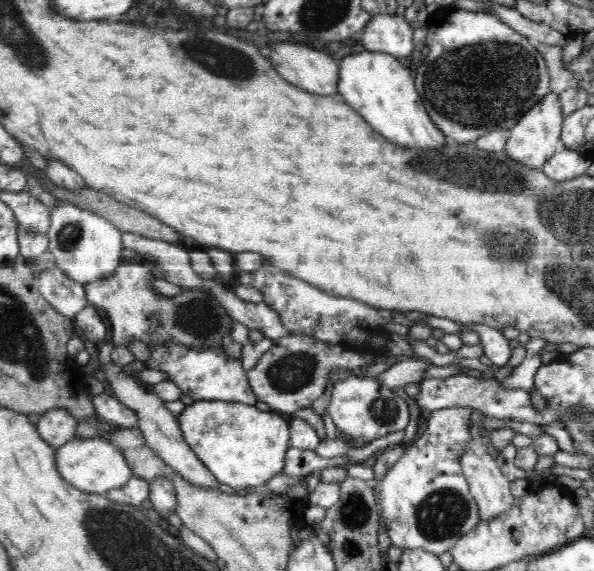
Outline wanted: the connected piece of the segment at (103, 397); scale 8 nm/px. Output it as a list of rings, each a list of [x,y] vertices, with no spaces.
[[[108,393],[92,395],[92,401],[97,415],[114,427],[132,428],[136,426],[138,414],[133,409],[127,408],[116,396]]]

